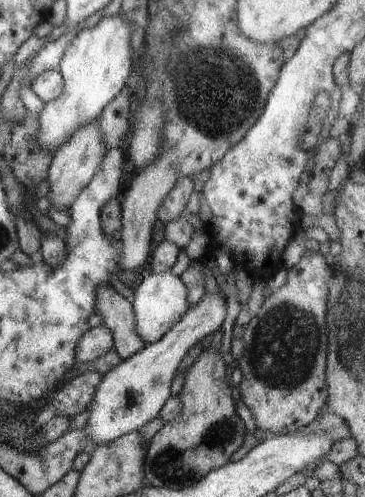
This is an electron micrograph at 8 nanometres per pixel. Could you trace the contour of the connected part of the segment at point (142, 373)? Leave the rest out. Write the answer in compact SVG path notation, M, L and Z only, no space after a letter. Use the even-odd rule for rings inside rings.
M208 292L159 341L146 345L144 350L123 360L122 364L114 366L101 378L88 412L88 424L85 426L86 436L94 442L93 447L110 444L124 434L138 432L158 416L169 399L172 380L180 371L181 361L188 350L198 342L209 340L214 332L222 328L226 318L226 300L222 297L221 293Z

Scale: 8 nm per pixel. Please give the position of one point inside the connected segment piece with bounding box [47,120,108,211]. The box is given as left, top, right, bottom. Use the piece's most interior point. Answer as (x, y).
(71, 169)

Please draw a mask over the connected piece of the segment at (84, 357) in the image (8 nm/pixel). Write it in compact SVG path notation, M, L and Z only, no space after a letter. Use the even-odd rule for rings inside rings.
M104 325L96 328L89 328L86 334L80 336L78 346L76 346L76 363L92 362L103 354L113 349L114 342L112 332Z

